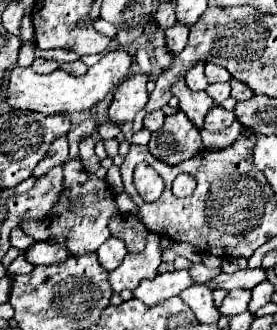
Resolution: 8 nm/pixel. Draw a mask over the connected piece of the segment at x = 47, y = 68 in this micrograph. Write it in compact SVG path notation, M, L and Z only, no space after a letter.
M36 58L30 66L34 72L40 72L40 74L50 74L54 70L60 68L60 64L56 60L42 60L42 58Z

